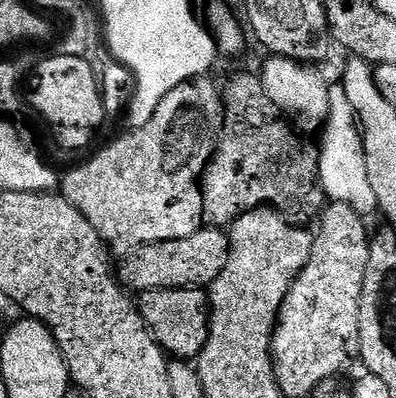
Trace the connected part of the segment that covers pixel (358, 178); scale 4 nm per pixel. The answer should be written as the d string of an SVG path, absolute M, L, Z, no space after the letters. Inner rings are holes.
M333 87L329 90L329 119L326 121L323 130L324 137L325 142L320 142L319 152L321 155L321 186L325 188L326 198L330 202L347 203L362 215L370 215L369 213L376 214L378 212L377 200L375 199L375 190L371 188L371 179L368 178L365 143L351 103L347 103L347 95L344 88Z

